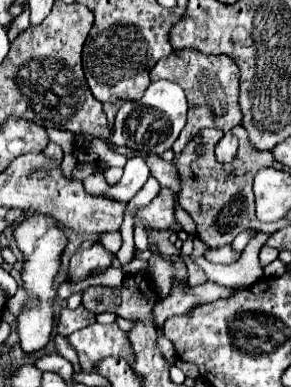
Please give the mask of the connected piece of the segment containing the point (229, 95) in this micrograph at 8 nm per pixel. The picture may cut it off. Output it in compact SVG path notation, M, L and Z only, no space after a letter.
M174 50L170 56L158 60L156 68L150 70L151 81L170 80L182 86L186 92L190 110L188 122L174 142L174 154L182 152L182 148L202 130L202 128L220 128L222 132L230 132L242 120L242 112L238 106L238 78L240 70L228 56L208 56L196 50Z

